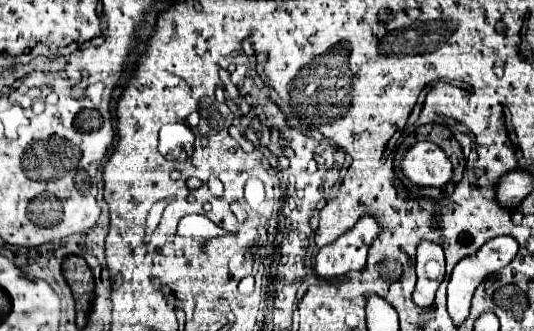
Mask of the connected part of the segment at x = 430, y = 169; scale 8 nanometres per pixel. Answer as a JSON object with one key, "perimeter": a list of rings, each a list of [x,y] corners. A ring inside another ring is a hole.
{"perimeter":[[[415,143],[405,159],[403,173],[419,187],[443,187],[453,179],[453,165],[435,143]]]}

